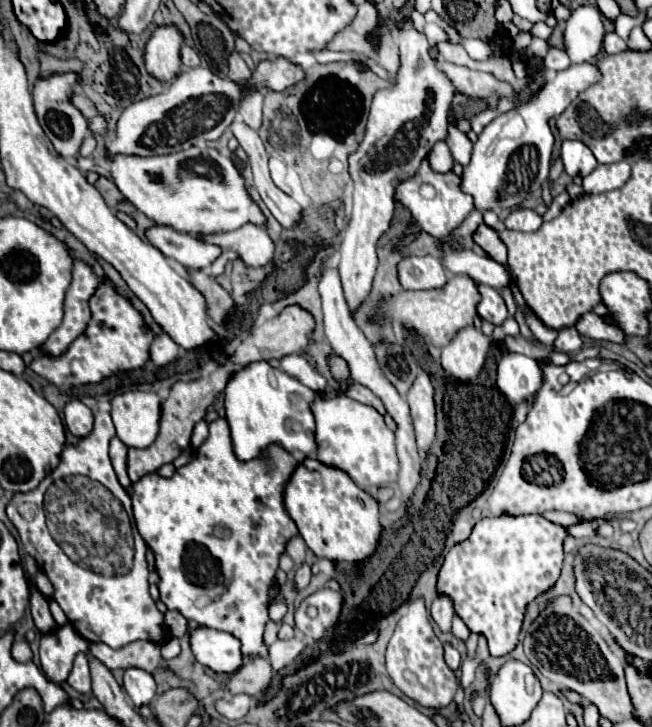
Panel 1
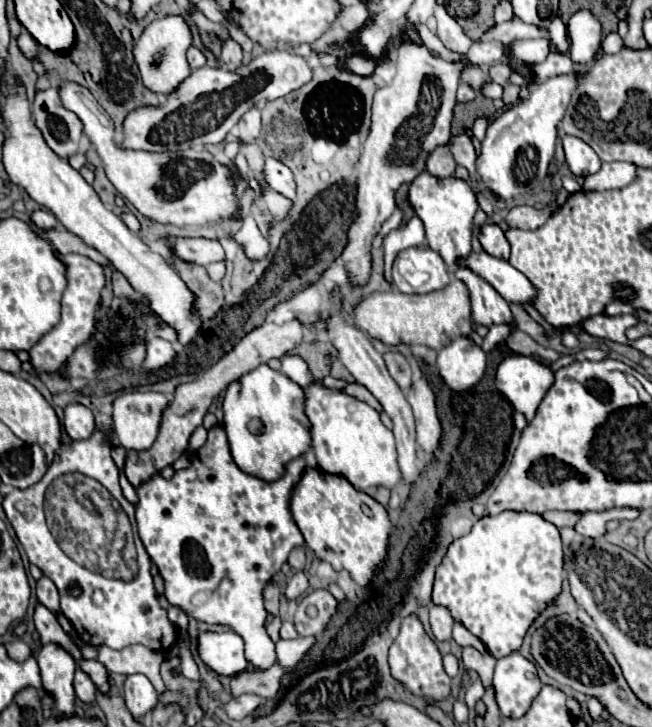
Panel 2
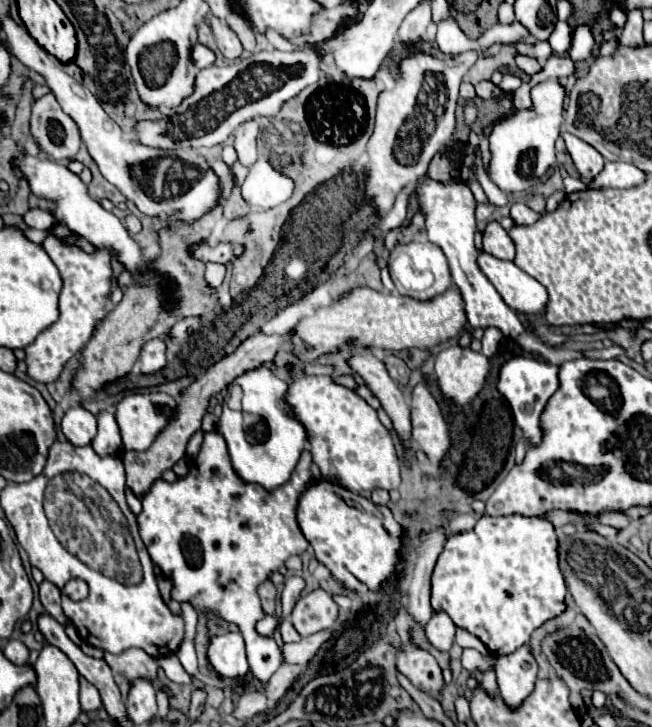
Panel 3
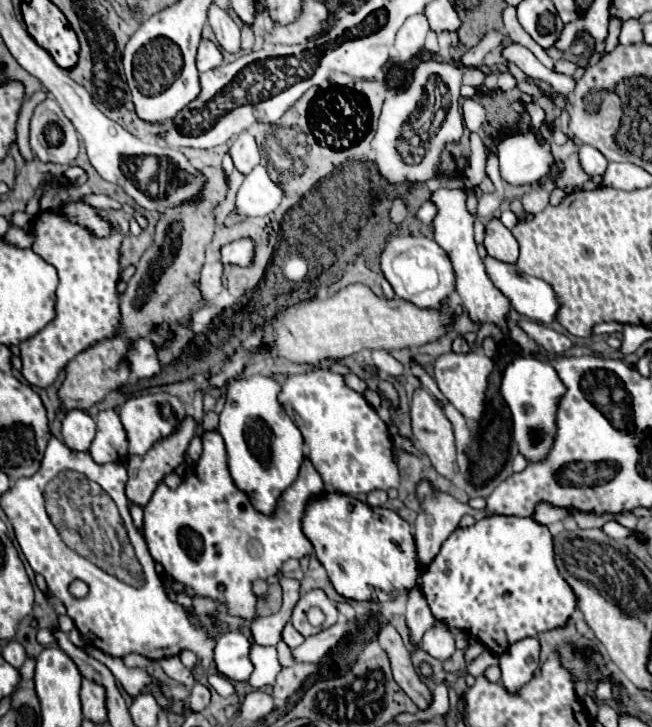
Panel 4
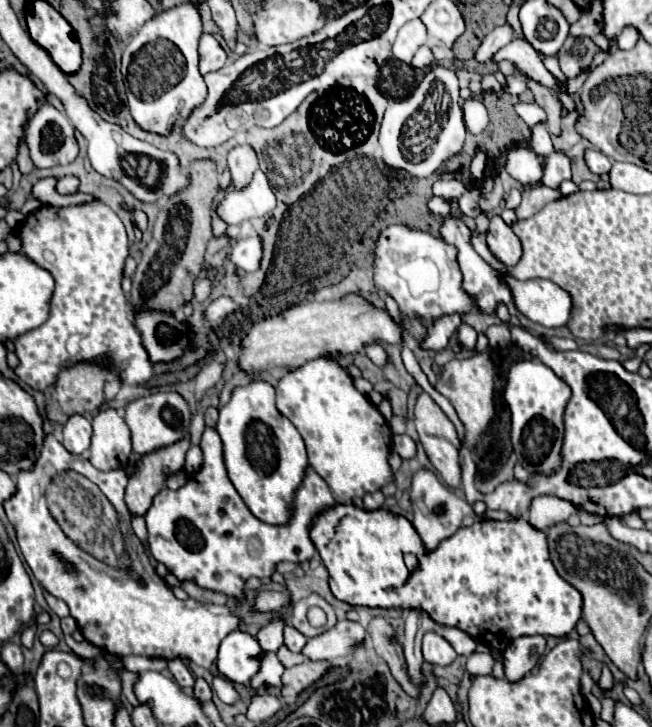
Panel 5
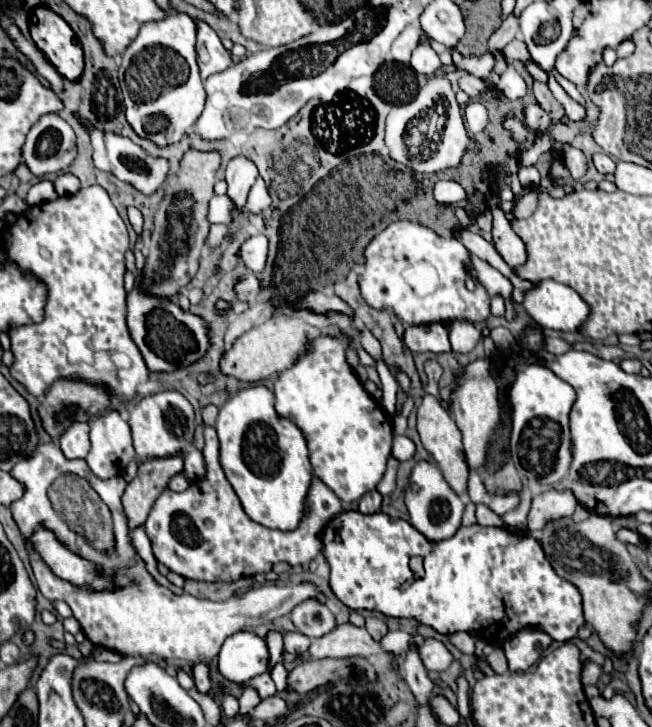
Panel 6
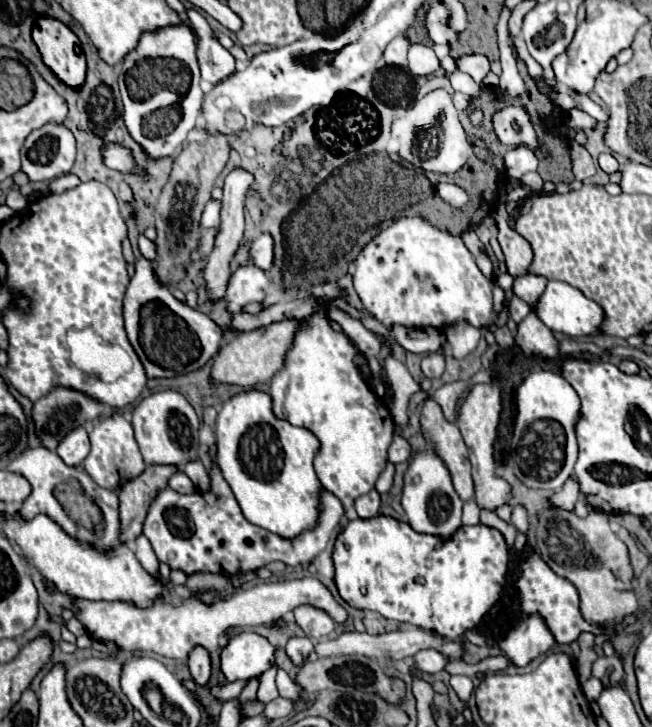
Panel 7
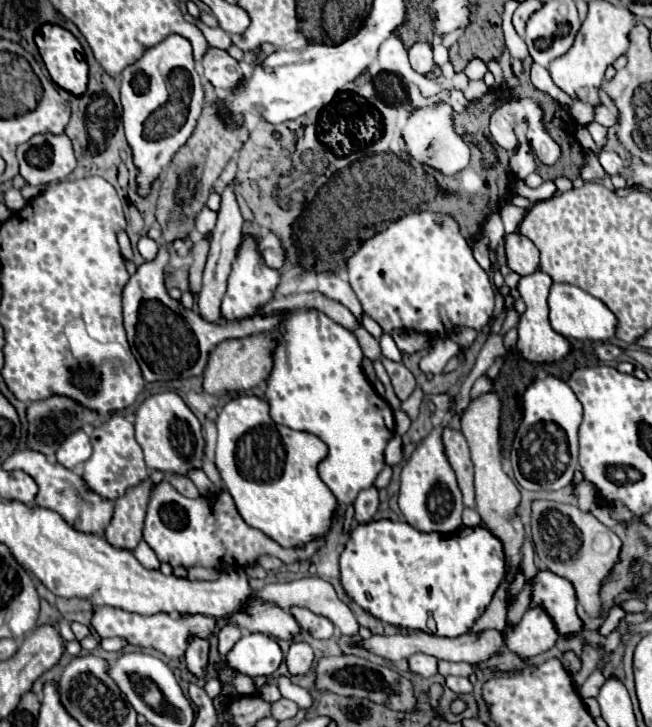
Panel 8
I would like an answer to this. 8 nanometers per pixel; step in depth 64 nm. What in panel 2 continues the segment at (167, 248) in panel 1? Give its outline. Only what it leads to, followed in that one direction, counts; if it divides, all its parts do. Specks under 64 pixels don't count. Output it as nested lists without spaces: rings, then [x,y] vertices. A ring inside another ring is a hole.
[[[176,238],[170,242],[170,248],[186,262],[208,266],[210,262],[224,260],[222,244],[218,240],[206,238]]]

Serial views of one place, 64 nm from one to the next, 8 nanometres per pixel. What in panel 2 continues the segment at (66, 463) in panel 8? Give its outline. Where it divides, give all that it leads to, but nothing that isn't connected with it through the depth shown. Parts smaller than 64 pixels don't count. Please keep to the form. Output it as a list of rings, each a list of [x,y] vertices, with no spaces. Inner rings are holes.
[[[70,404],[64,408],[64,430],[72,440],[86,440],[96,432],[94,414],[82,404]]]

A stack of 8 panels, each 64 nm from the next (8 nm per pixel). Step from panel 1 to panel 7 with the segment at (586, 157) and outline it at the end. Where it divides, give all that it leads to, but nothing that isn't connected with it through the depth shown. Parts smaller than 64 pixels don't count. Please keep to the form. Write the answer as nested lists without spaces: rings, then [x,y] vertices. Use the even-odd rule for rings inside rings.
[[[600,154],[598,164],[600,164],[600,168],[602,168],[606,174],[612,174],[612,172],[616,172],[616,170],[620,168],[618,160],[616,160],[612,154]]]

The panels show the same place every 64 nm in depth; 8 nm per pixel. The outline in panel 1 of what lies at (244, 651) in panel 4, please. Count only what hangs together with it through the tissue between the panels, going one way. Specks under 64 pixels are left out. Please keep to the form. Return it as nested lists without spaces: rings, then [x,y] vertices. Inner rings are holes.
[[[198,628],[192,632],[190,644],[196,660],[218,674],[230,676],[244,664],[240,640],[228,632]]]

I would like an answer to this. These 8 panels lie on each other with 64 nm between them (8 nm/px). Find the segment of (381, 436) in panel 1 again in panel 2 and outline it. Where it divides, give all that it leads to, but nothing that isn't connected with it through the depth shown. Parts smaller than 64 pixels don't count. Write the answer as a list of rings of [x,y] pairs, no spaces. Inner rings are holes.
[[[312,380],[302,388],[302,392],[304,414],[312,424],[312,450],[322,472],[346,478],[356,490],[366,490],[372,486],[392,490],[402,480],[394,434],[380,422],[380,414],[374,408],[354,396],[344,394],[342,390],[326,388],[322,380]]]

